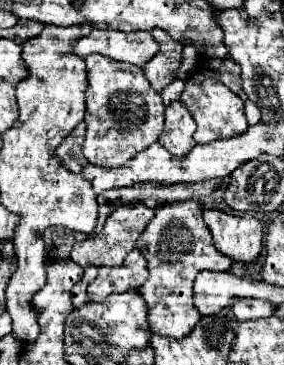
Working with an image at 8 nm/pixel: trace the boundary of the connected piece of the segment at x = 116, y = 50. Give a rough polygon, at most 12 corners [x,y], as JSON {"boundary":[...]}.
{"boundary":[[92,30],[74,54],[142,66],[158,52],[144,30]]}

